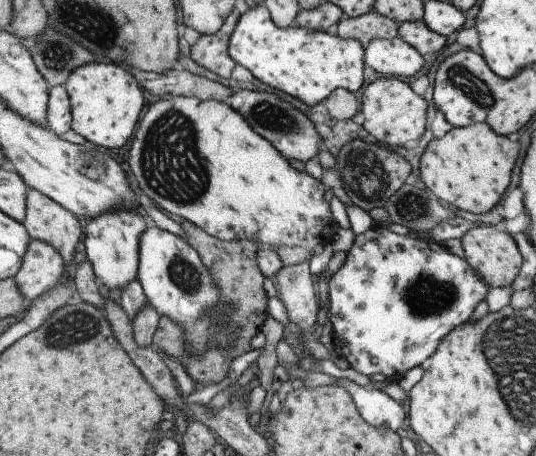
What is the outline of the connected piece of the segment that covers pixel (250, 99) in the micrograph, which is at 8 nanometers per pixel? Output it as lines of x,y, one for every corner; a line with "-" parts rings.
243,89
235,92
226,102
247,120
255,133
271,142
273,147
288,161
297,159
306,163
317,159
317,153
324,149
321,134
316,130
317,126
312,123
311,119
273,90
264,92

